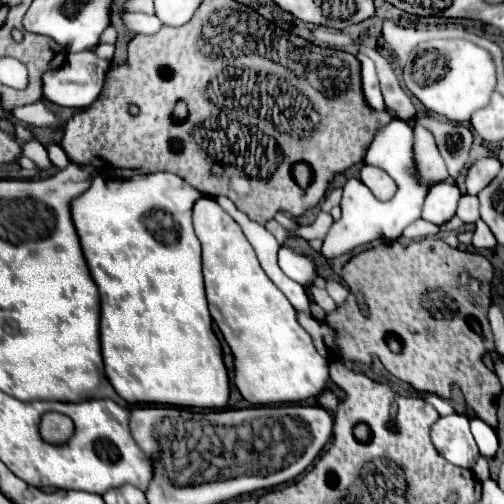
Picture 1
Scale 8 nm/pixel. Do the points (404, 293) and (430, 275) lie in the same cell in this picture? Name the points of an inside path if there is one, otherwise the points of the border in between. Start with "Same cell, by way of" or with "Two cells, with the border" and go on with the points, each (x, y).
Same cell, by way of (409, 280)

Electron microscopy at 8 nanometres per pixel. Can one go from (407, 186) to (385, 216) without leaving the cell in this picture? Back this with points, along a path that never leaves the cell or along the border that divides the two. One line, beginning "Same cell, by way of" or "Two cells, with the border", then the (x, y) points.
Same cell, by way of (401, 203)

